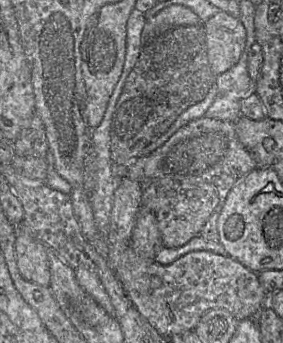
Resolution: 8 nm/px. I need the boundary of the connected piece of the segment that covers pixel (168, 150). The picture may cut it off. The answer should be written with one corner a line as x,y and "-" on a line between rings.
200,117
180,127
162,146
148,155
141,155
129,163
122,177
139,183
174,176
200,177
216,191
218,203
202,227
199,236
209,242
219,241
217,219
231,188
256,168
250,152
239,142
234,122

